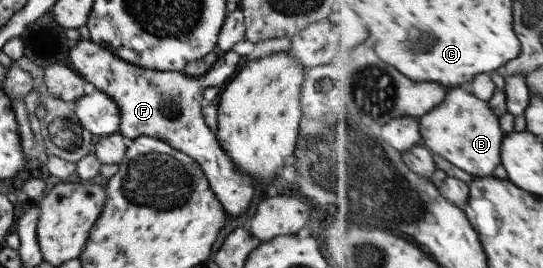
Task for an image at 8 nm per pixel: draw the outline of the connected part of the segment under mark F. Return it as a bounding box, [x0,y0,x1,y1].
[69,39,254,223]

